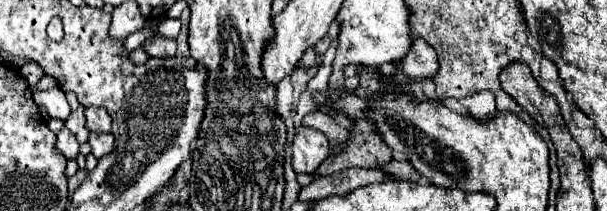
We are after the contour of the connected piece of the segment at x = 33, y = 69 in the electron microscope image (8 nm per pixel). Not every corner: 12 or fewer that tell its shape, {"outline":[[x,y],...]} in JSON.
{"outline":[[29,62],[19,70],[29,86],[43,78],[43,68]]}

